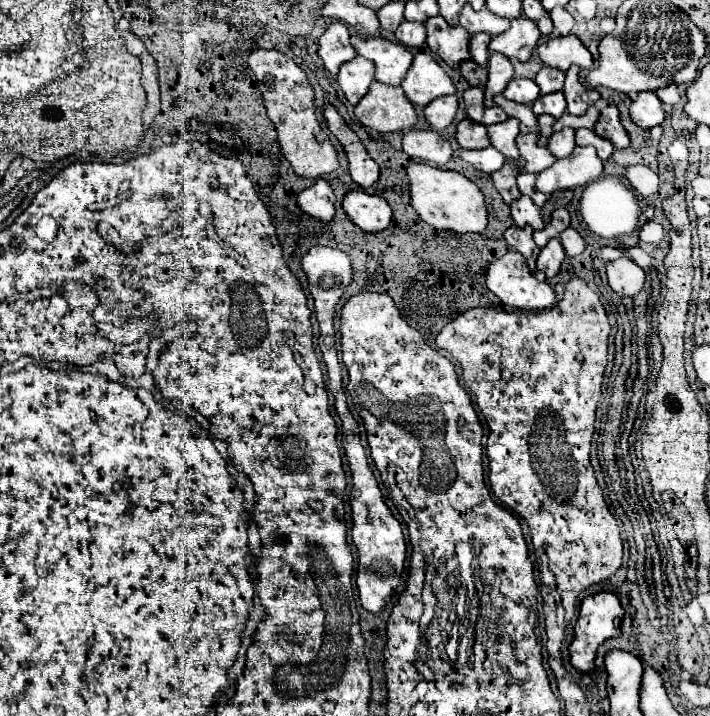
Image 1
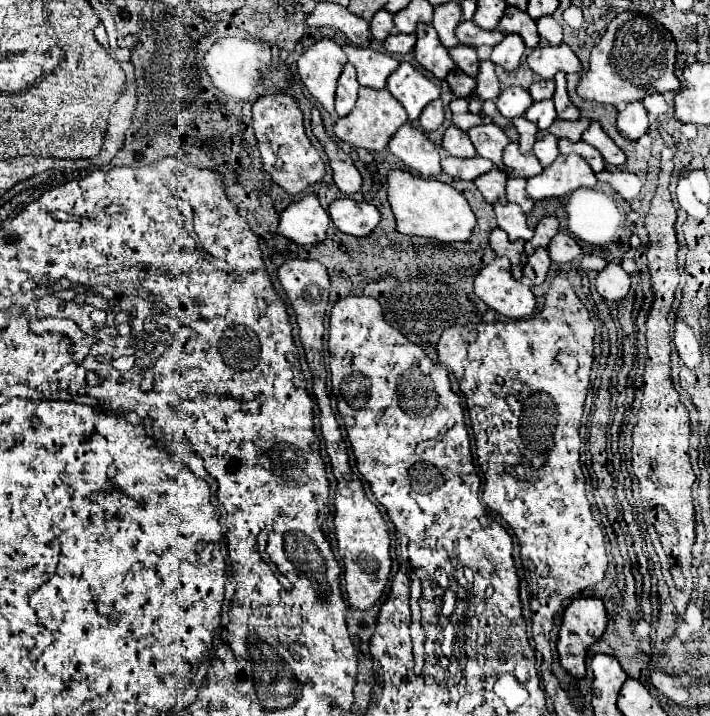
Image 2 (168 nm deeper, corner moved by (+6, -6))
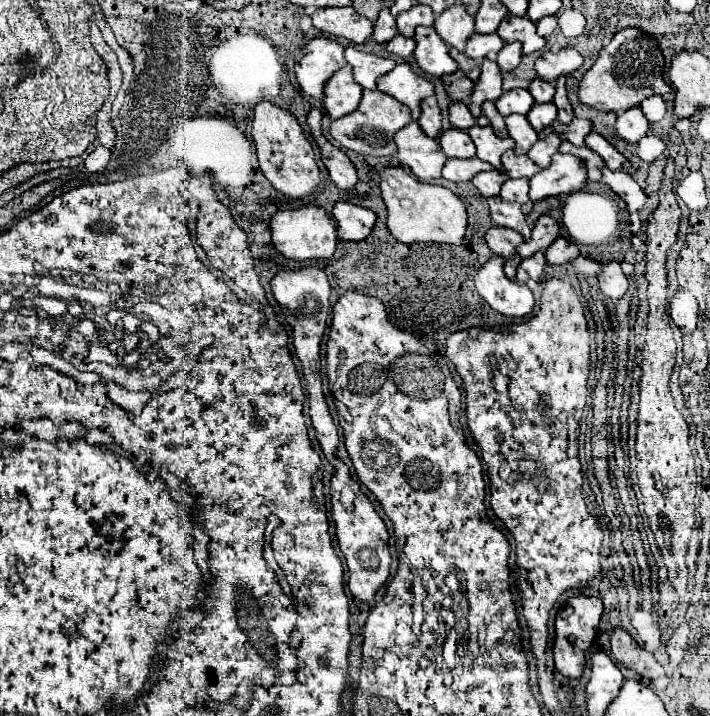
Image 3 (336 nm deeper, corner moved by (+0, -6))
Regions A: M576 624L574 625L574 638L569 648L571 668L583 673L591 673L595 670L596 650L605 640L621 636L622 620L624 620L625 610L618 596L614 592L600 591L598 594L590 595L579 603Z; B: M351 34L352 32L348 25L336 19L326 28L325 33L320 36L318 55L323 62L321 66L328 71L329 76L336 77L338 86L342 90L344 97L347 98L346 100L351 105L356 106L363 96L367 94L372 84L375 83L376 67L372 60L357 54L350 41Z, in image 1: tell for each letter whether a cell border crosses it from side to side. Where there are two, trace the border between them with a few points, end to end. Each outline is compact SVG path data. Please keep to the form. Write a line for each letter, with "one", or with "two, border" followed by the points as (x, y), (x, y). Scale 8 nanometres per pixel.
A: one
B: two, border (358, 55), (345, 62), (338, 69), (335, 76)

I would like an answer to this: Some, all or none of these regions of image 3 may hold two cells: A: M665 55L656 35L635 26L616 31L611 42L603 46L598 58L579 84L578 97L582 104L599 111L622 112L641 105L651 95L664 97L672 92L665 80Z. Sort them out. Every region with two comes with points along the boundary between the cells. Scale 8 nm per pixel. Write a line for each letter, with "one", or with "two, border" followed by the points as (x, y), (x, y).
A: one

